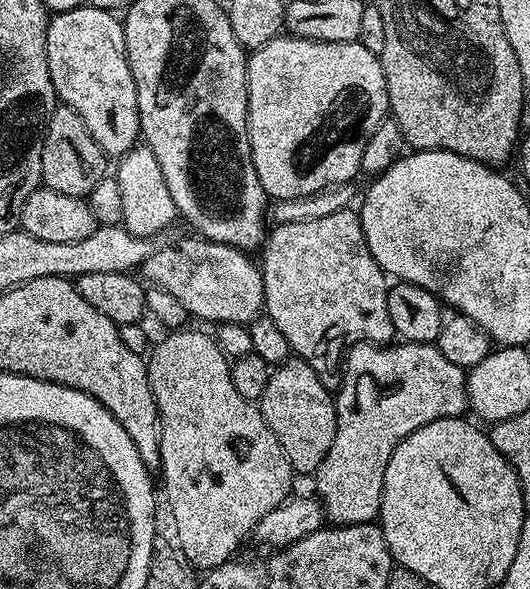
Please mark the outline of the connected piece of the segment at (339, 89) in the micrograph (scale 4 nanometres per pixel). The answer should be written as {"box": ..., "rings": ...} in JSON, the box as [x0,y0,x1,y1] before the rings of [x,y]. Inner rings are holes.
{"box":[247,36,388,200],"rings":[[[280,36],[269,40],[261,48],[250,51],[247,59],[247,131],[251,145],[253,168],[257,168],[257,180],[261,180],[261,188],[265,188],[268,199],[293,200],[304,198],[313,192],[321,192],[326,186],[339,186],[342,182],[351,182],[361,174],[361,155],[365,153],[365,144],[369,144],[369,136],[377,132],[377,128],[388,117],[387,85],[385,72],[379,55],[369,52],[358,42],[314,42],[308,38]]]}

